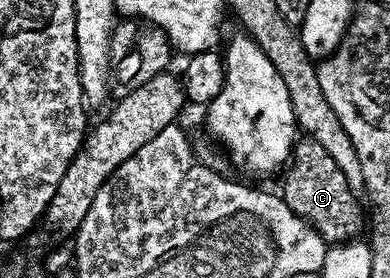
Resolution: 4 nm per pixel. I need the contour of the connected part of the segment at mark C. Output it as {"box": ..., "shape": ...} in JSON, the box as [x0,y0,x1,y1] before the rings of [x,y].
{"box":[279,137,365,245],"shape":[[[311,137],[298,138],[293,144],[289,172],[285,175],[285,184],[279,188],[285,204],[300,219],[311,224],[321,234],[326,244],[336,245],[356,240],[365,227],[365,215],[361,212],[358,192],[343,175],[343,169],[335,165],[331,153]]]}

